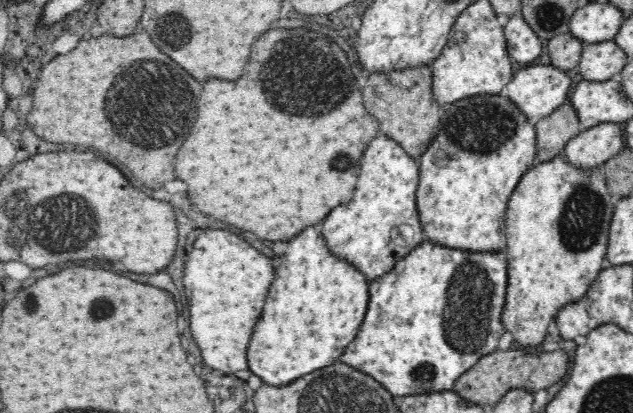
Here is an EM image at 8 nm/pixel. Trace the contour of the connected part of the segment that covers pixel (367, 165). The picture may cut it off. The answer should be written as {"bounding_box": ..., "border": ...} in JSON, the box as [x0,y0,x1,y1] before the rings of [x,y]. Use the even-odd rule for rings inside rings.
{"bounding_box":[325,130,427,280],"border":[[[379,130],[361,158],[361,174],[351,198],[335,206],[325,218],[325,238],[329,238],[329,246],[333,246],[337,254],[353,258],[353,262],[361,266],[361,272],[369,274],[369,280],[389,270],[397,254],[405,254],[427,237],[416,203],[419,177],[418,157],[409,154],[393,136]]]}

